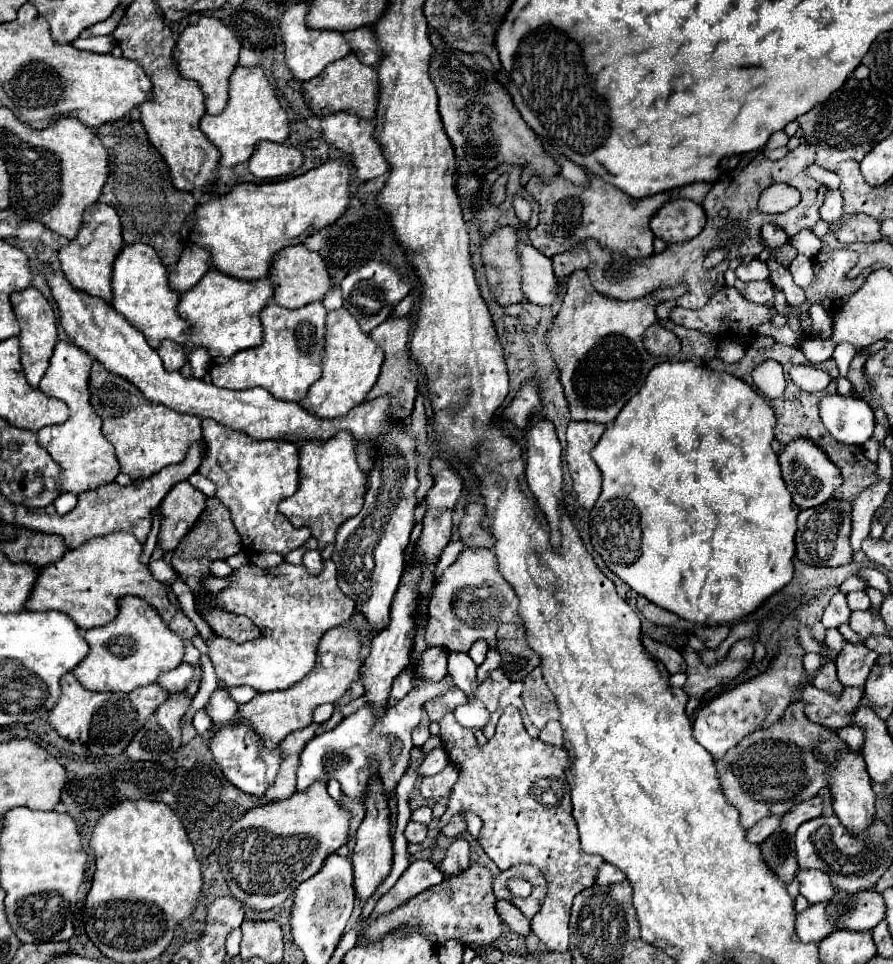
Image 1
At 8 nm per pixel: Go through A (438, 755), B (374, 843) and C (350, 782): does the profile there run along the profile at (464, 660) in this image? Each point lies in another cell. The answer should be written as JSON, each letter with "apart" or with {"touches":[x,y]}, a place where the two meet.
{"A":"apart","B":"apart","C":{"touches":[451,678]}}

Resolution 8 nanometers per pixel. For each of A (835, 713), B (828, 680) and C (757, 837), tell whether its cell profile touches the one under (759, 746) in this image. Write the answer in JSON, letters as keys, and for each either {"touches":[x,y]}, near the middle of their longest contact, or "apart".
{"A":{"touches":[811,719]},"B":"apart","C":{"touches":[763,818]}}

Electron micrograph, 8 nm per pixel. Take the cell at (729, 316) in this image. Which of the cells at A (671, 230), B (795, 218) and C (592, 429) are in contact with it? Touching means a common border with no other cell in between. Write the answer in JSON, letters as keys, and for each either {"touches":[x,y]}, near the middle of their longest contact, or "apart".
{"A":"apart","B":{"touches":[700,307]},"C":"apart"}

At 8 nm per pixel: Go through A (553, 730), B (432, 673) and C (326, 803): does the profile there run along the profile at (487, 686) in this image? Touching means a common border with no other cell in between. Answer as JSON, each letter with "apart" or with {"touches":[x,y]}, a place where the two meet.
{"A":"apart","B":"apart","C":"apart"}

